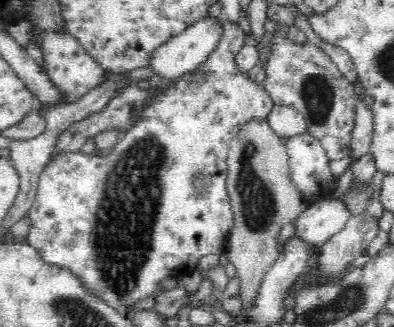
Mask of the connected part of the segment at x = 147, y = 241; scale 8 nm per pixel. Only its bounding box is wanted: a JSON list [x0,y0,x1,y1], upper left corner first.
[25,20,274,309]

